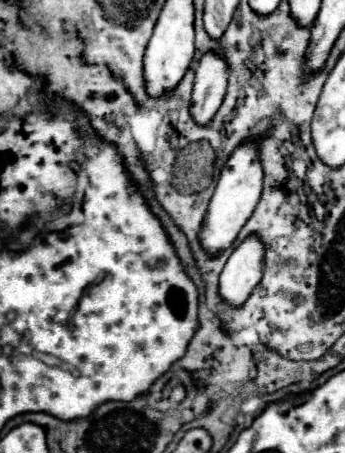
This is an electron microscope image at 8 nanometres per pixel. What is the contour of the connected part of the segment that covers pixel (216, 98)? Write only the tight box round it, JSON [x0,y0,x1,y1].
[190,55,228,125]

